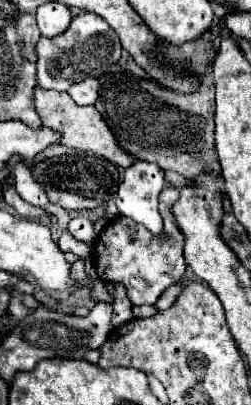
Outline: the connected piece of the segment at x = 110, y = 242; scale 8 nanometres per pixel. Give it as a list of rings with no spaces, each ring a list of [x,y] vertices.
[[[172,186],[162,190],[162,198],[160,198],[160,214],[164,218],[162,236],[154,236],[154,234],[150,234],[150,230],[142,228],[138,222],[118,216],[104,228],[102,236],[98,238],[98,242],[94,246],[94,262],[98,266],[100,278],[106,282],[122,282],[128,290],[128,298],[136,306],[156,304],[160,294],[168,286],[180,282],[180,278],[186,272],[186,262],[182,256],[184,234],[176,226],[176,220],[172,214],[172,206],[178,200],[178,196],[180,196],[180,190],[176,190]]]

